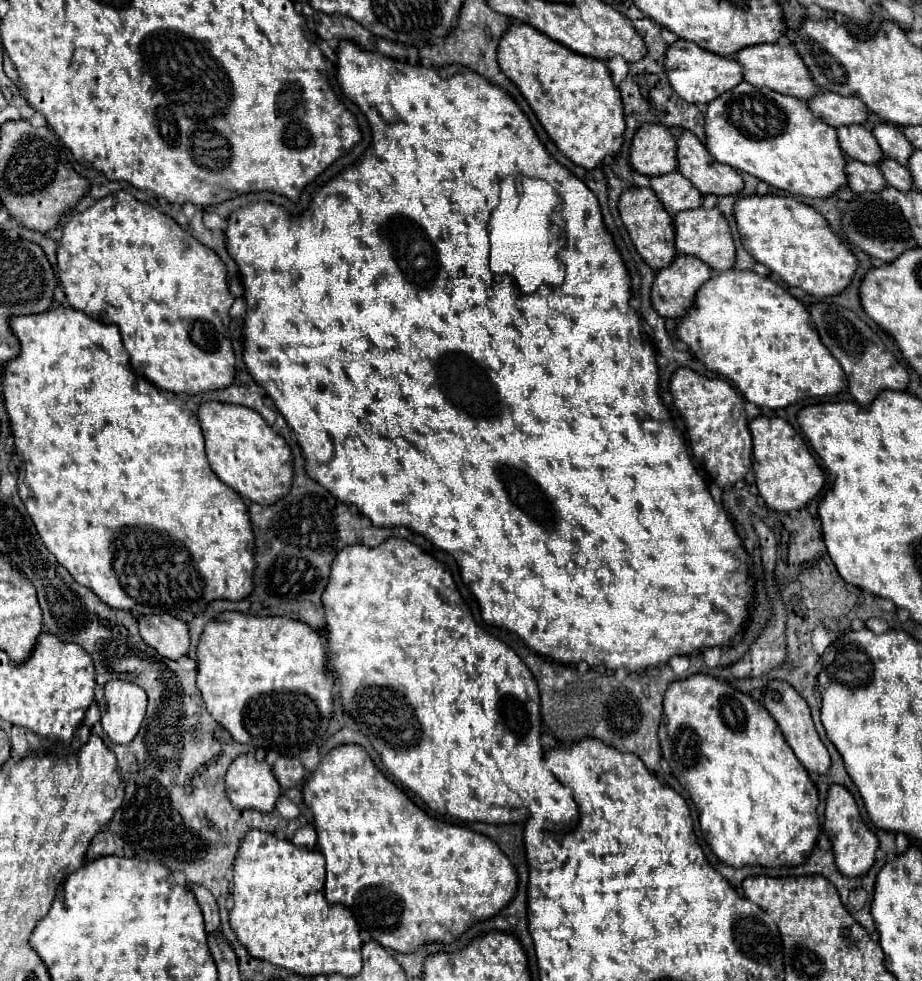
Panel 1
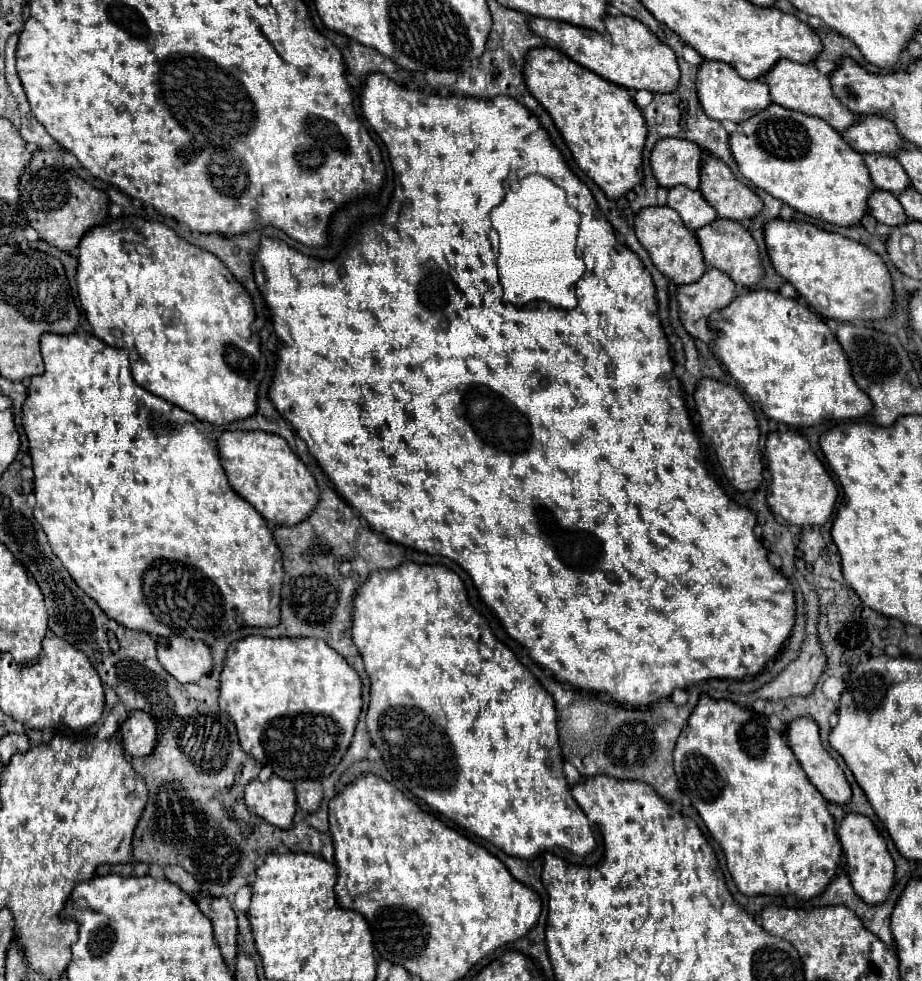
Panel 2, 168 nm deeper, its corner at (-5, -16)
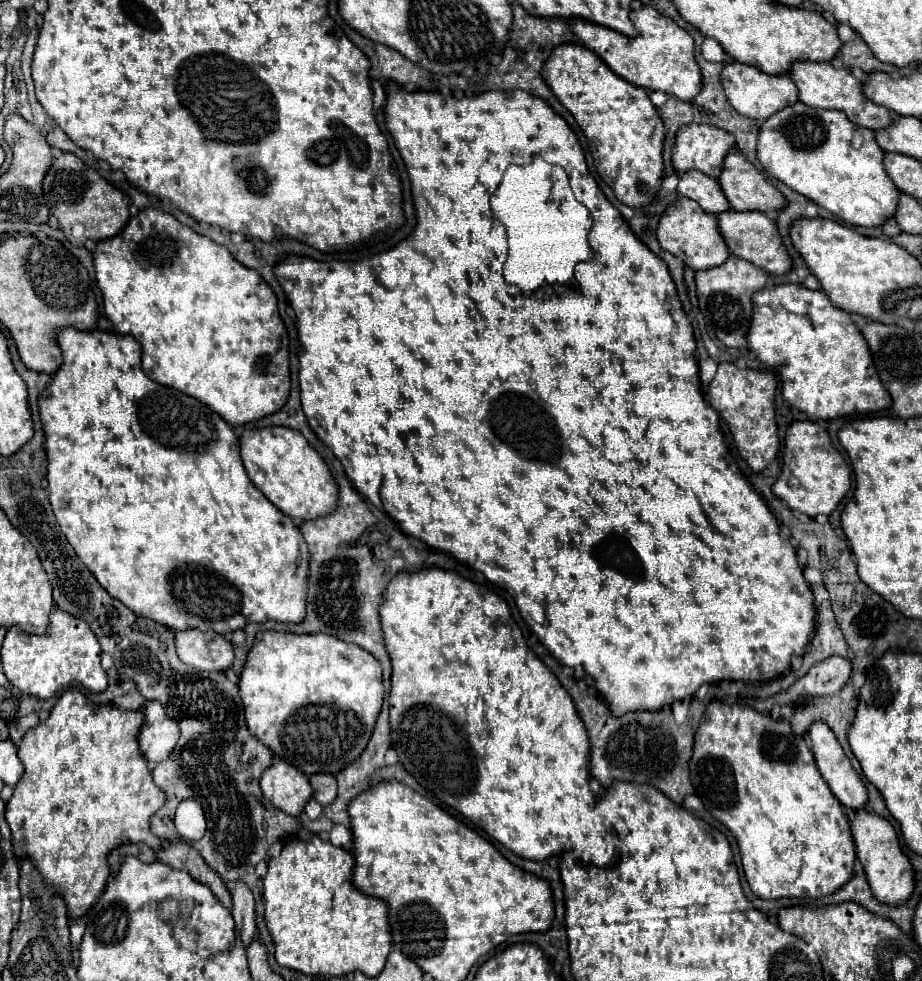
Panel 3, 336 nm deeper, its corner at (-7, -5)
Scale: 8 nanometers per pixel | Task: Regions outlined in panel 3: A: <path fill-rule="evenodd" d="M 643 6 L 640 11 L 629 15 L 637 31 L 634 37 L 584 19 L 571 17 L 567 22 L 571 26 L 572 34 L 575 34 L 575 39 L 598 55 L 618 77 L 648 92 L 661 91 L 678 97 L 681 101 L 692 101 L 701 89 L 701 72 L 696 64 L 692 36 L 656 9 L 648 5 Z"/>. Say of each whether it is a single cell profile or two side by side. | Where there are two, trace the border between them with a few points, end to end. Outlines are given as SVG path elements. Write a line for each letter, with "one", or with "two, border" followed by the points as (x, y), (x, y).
A: one

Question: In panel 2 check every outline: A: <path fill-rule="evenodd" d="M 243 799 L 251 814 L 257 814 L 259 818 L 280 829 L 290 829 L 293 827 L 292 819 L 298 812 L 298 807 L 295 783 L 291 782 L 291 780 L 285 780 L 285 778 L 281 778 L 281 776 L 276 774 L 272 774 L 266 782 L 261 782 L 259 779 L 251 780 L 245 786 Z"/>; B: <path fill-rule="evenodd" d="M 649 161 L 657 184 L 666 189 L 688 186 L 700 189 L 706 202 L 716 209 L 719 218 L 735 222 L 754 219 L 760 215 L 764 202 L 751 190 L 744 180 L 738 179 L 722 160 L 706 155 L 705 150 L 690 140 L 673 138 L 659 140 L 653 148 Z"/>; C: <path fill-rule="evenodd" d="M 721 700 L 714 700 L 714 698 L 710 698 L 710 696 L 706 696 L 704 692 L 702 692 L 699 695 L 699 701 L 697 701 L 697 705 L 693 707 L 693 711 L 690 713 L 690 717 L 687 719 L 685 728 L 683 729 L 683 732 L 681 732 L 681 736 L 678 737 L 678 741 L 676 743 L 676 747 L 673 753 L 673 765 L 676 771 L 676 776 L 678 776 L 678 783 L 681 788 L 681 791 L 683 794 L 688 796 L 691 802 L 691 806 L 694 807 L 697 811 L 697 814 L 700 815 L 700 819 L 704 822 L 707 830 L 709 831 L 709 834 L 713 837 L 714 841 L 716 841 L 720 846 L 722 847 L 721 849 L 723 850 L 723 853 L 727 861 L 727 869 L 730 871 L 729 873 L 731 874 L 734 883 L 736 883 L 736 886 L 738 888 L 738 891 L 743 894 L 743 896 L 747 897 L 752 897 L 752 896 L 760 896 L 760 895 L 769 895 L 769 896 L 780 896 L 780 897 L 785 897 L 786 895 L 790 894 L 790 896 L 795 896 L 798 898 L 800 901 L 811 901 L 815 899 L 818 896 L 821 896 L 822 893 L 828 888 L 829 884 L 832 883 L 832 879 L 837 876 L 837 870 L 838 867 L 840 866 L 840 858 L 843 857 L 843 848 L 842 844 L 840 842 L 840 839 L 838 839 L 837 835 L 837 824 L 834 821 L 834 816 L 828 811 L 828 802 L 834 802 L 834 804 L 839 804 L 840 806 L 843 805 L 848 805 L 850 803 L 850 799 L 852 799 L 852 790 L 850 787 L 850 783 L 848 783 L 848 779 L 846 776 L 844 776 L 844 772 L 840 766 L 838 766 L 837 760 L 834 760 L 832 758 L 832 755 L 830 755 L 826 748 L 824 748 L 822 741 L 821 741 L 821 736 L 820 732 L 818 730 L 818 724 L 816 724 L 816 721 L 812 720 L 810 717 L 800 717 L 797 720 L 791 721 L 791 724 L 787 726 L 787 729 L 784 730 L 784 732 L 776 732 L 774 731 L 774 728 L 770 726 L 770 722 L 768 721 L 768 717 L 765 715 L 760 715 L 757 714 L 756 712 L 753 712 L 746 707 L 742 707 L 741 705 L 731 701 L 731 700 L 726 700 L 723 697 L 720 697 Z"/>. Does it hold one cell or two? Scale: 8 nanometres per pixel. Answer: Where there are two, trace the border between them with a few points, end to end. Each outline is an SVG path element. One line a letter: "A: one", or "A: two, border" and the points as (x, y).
A: one
B: two, border (706, 155), (702, 159), (699, 170), (699, 188)
C: two, border (784, 732), (787, 744), (805, 776), (827, 802)

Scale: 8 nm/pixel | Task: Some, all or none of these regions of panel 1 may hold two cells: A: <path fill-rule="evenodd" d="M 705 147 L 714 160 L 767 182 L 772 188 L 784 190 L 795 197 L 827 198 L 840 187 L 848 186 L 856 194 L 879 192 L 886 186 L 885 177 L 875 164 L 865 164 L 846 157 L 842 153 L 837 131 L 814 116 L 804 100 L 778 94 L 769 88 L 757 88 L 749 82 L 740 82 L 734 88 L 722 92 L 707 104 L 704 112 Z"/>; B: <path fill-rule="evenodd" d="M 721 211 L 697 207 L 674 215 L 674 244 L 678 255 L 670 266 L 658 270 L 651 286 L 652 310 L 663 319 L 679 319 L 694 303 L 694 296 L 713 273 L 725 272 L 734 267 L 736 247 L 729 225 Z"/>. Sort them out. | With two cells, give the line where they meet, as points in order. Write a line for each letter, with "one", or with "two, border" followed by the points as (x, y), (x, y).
A: two, border (846, 157), (843, 171), (846, 175), (847, 184)
B: two, border (678, 254), (694, 255), (713, 272)

